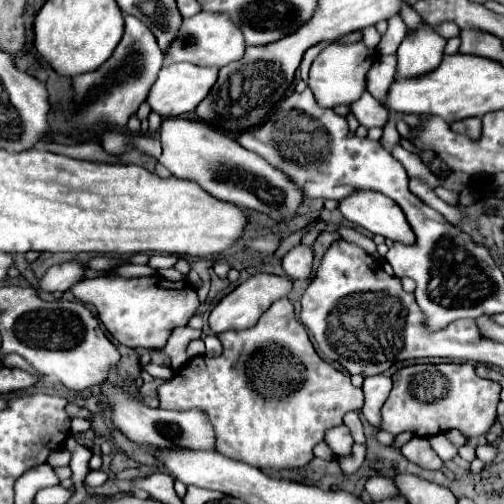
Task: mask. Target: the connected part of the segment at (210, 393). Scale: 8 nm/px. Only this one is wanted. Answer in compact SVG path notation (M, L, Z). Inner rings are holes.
M289 299L275 301L261 315L255 327L219 333L219 341L223 345L223 353L219 357L199 355L189 359L173 379L159 385L157 393L161 409L205 411L215 429L215 451L231 459L259 469L303 469L313 459L313 447L323 441L325 431L341 425L345 413L359 411L363 407L363 389L353 387L349 375L337 371L317 355L307 329L297 321Z

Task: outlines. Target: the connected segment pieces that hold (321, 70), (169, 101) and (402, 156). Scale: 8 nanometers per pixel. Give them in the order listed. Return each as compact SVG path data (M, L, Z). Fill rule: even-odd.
M363 41L351 45L329 43L311 63L307 85L321 107L335 107L343 103L351 105L365 91L365 75L373 65L373 61L375 61L375 53L369 51Z
M179 63L165 65L149 91L147 101L151 109L157 111L161 117L179 117L189 111L195 111L195 107L203 101L203 97L207 97L207 93L215 85L217 71L219 69L215 67L199 67L199 65L179 65Z
M395 145L395 147L391 149L391 155L393 155L399 163L403 163L403 167L405 167L407 173L409 173L409 177L419 177L419 179L427 181L429 185L439 185L437 177L421 163L419 155L405 151L401 145Z

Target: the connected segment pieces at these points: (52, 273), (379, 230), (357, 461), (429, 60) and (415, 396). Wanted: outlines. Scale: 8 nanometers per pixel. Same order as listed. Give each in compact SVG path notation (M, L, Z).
M69 261L69 263L61 263L61 265L53 265L39 281L39 291L69 291L75 283L85 279L85 271L87 267L79 261Z
M357 189L339 201L339 211L347 221L367 229L373 235L383 235L385 239L401 243L415 241L415 235L399 205L379 191Z
M355 443L351 455L337 458L341 470L347 475L355 473L361 467L361 463L365 461L365 453L367 453L365 445Z
M423 27L411 31L397 51L397 79L421 77L435 71L445 57L447 39Z
M471 363L449 365L409 365L393 375L393 389L383 405L383 419L377 429L391 435L409 431L419 437L431 437L449 429L459 429L469 439L485 435L495 419L501 385L481 379Z

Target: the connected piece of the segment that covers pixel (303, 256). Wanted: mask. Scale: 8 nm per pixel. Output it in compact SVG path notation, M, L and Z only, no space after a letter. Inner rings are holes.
M295 245L291 251L283 255L283 269L285 273L297 281L297 279L309 279L311 277L311 255L313 247L311 245Z

